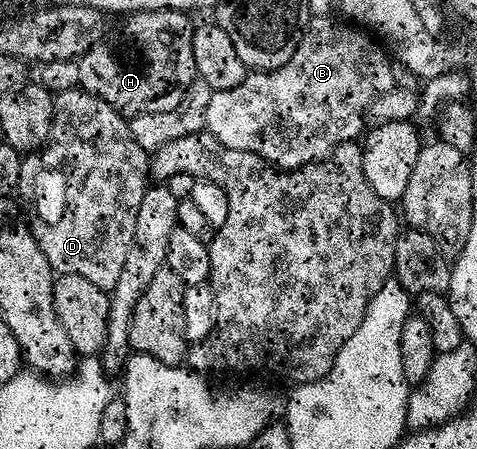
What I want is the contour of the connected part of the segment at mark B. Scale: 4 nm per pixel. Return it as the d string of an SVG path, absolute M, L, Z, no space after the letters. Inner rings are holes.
M325 16L314 17L308 26L296 39L293 55L281 67L246 73L237 86L213 92L207 106L206 127L208 133L213 133L222 142L218 143L224 149L245 150L277 166L308 167L324 159L334 146L341 145L346 139L356 139L356 134L362 133L361 117L366 117L369 103L378 94L394 89L390 55L372 37L356 38L349 30L340 34L336 24L328 22Z

